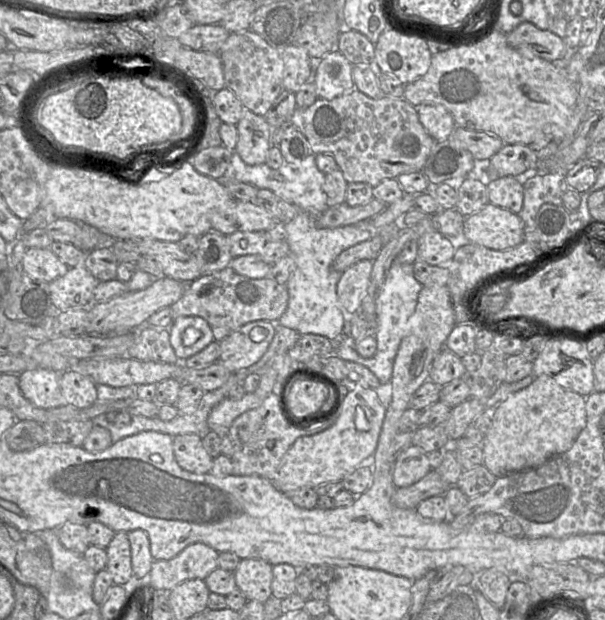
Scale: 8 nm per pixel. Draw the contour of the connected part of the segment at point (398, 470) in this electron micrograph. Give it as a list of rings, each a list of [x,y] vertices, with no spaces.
[[[409,446],[396,457],[392,467],[395,488],[409,487],[431,471],[427,453],[416,446]]]

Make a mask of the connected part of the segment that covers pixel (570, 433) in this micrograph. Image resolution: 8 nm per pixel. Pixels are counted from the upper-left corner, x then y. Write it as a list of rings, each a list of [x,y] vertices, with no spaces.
[[[546,375],[535,377],[527,387],[511,393],[492,410],[492,423],[482,444],[485,465],[495,476],[521,472],[544,464],[566,452],[586,425],[586,397],[559,385]]]

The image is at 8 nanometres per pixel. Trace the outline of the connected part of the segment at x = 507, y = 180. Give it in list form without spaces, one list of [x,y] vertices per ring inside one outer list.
[[[501,177],[487,180],[489,203],[518,214],[523,206],[522,177]]]

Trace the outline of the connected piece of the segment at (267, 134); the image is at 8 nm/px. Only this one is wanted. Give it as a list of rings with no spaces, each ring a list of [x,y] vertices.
[[[245,108],[244,115],[236,127],[238,141],[235,152],[248,165],[264,164],[272,147],[271,126],[262,116]]]

